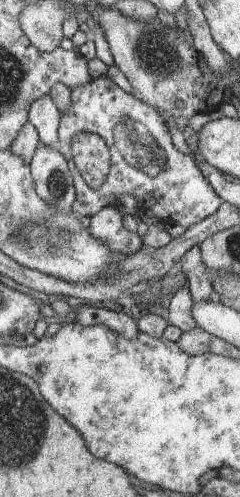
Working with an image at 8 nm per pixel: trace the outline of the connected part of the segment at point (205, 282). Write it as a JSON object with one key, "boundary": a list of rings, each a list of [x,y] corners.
{"boundary":[[[194,245],[188,252],[185,252],[179,259],[177,268],[183,272],[187,280],[193,304],[217,298],[211,287],[212,273],[203,265],[199,246]]]}

